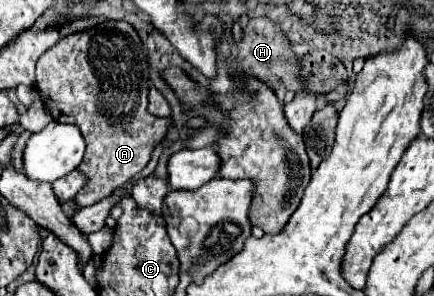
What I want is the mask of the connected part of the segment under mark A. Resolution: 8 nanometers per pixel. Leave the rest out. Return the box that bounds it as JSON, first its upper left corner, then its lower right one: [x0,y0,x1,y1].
[36,21,172,207]

